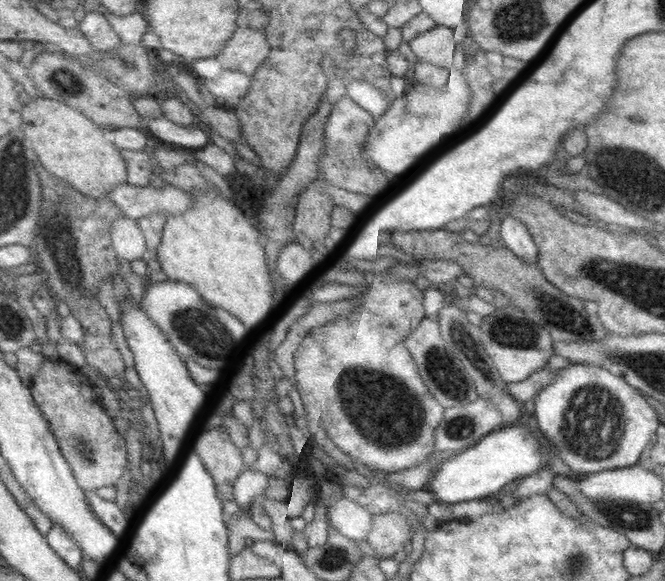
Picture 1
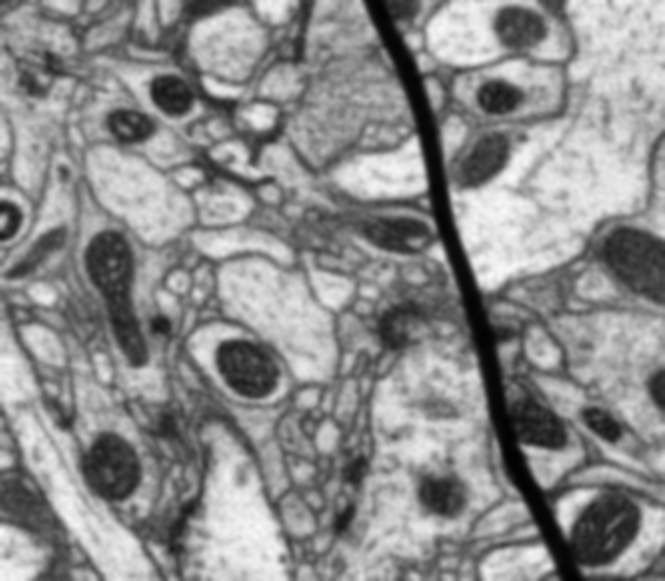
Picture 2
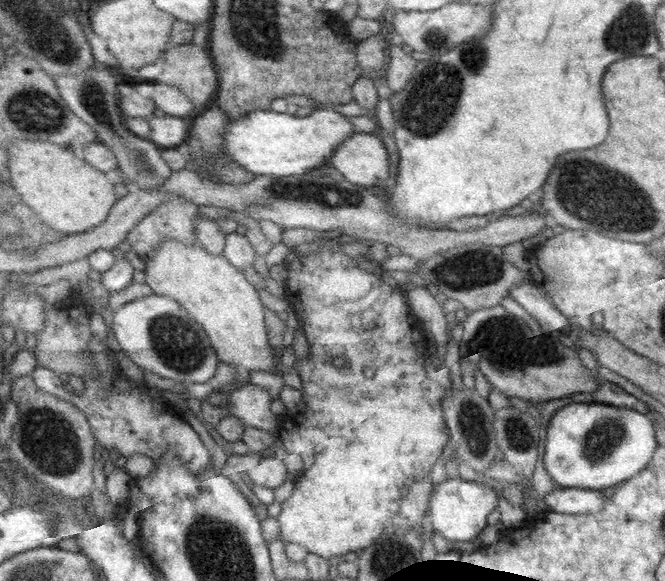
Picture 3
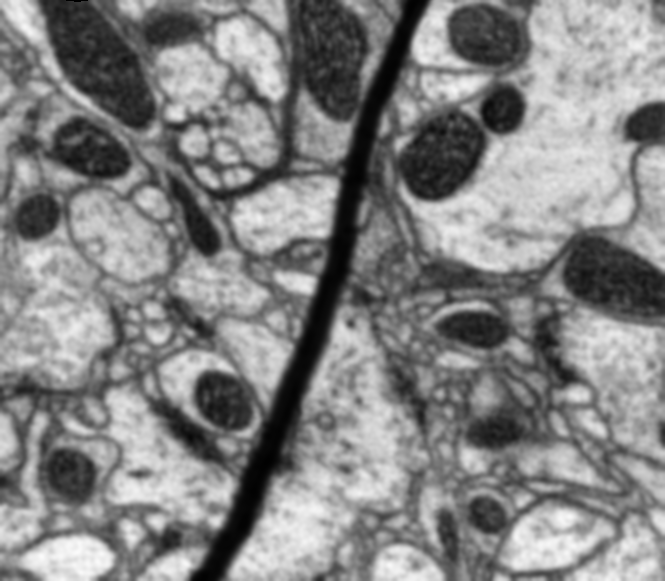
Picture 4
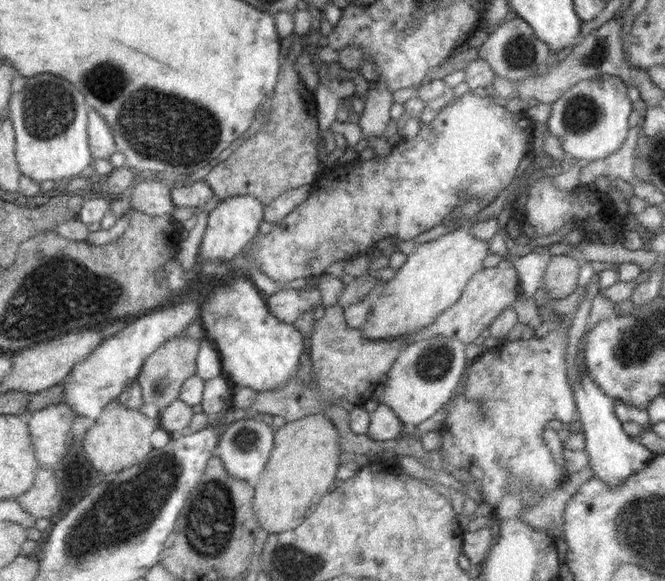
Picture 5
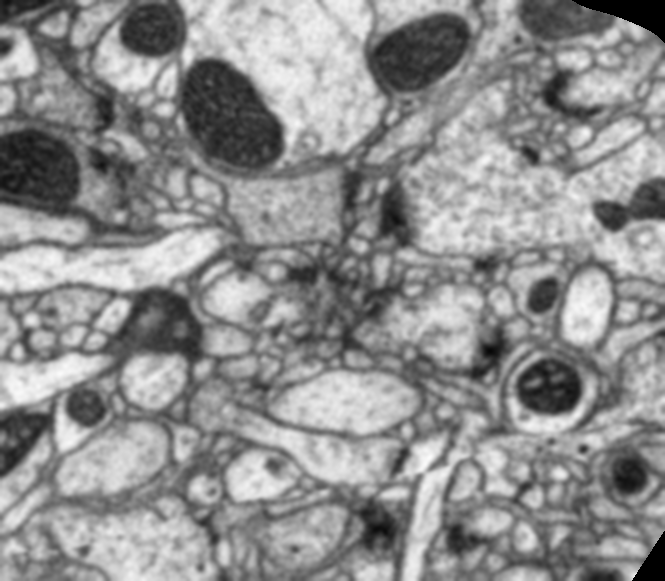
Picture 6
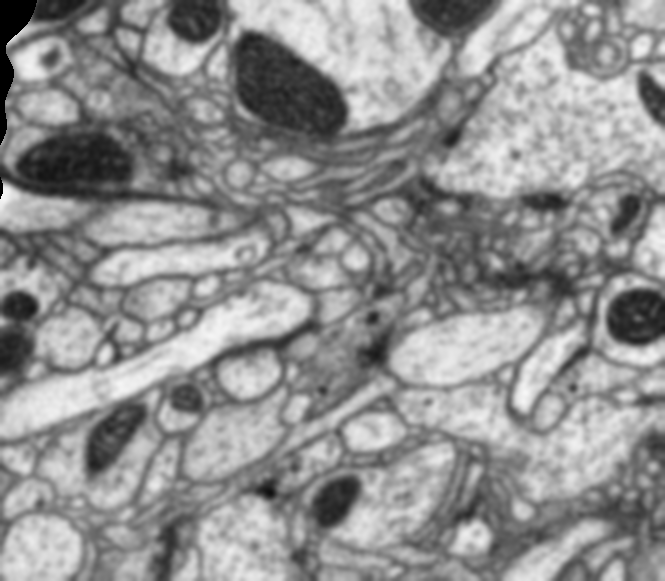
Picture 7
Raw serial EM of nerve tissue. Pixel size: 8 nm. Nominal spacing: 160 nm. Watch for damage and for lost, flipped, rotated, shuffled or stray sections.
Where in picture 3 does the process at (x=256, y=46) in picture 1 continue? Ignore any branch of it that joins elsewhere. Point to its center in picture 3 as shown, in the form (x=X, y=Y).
(x=191, y=69)

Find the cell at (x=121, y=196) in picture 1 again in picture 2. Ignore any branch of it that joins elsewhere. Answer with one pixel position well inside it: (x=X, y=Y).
(x=217, y=244)

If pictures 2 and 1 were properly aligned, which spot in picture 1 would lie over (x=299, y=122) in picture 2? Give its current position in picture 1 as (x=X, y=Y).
(x=259, y=97)

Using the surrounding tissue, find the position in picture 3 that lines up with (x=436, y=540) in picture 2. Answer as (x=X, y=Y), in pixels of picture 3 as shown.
(x=403, y=480)

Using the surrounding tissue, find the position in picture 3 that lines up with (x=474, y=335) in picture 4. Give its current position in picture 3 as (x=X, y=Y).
(x=476, y=274)

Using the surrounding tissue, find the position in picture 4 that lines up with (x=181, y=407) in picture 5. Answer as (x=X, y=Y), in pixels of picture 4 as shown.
(x=208, y=143)

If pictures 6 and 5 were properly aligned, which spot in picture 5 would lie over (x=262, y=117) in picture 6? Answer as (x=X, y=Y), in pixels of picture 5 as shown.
(x=192, y=103)

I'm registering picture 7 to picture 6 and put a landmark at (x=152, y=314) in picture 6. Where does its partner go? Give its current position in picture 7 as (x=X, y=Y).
(x=236, y=295)

